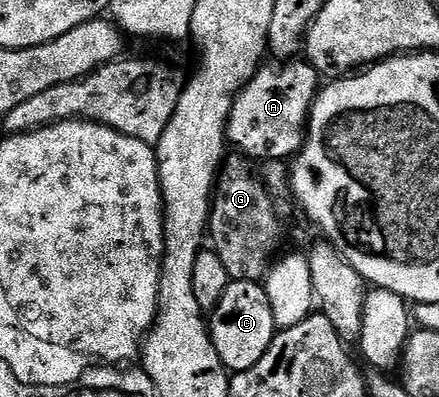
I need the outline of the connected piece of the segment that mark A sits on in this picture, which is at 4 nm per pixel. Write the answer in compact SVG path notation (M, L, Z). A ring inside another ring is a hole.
M300 58L287 62L268 62L254 74L254 78L232 102L228 119L227 143L237 153L259 160L291 161L304 148L308 134L308 118L312 115L322 77L313 64Z

